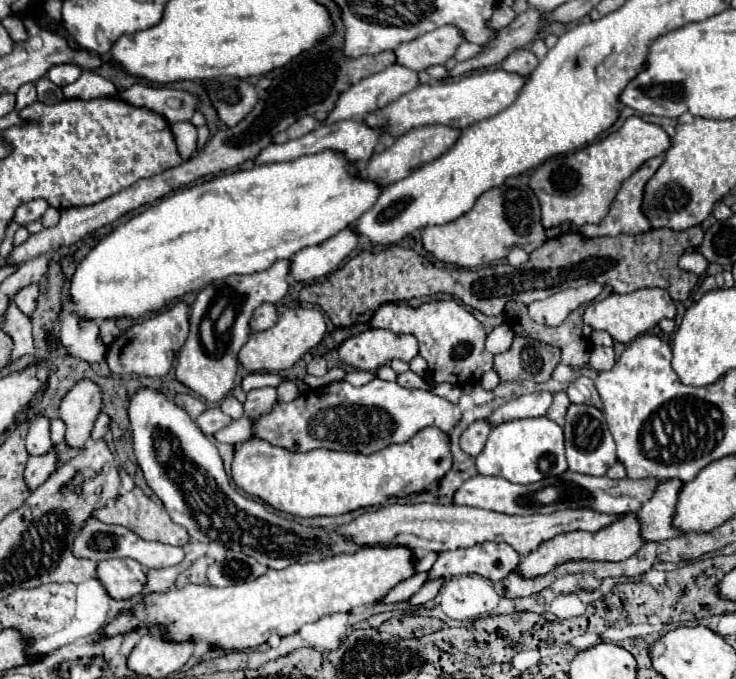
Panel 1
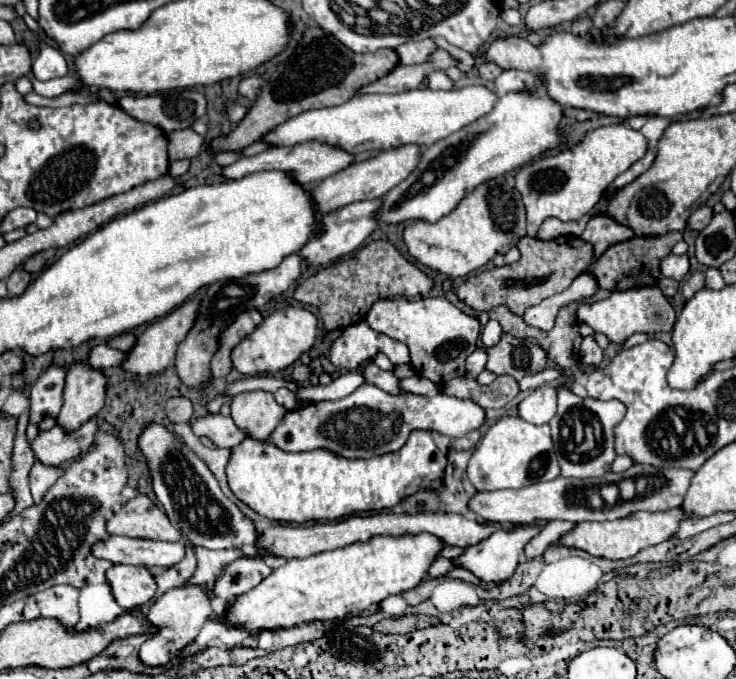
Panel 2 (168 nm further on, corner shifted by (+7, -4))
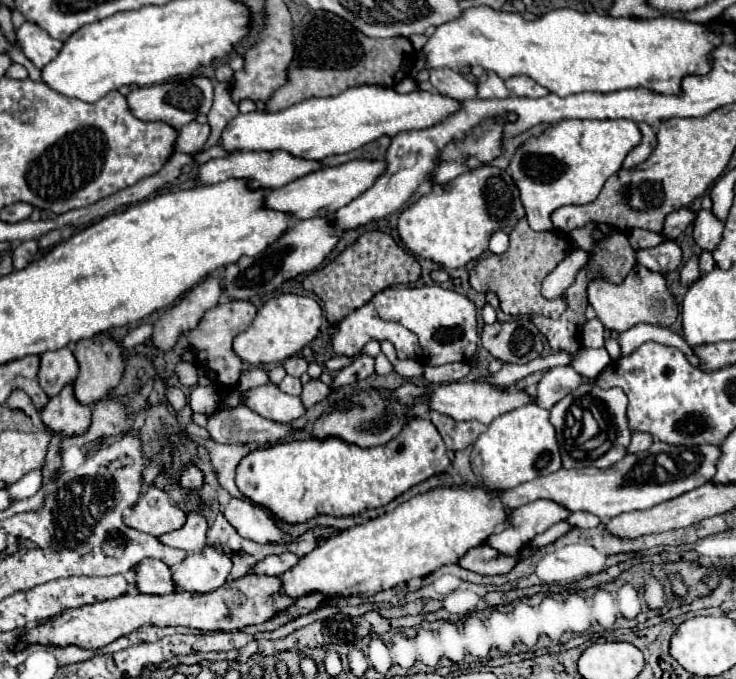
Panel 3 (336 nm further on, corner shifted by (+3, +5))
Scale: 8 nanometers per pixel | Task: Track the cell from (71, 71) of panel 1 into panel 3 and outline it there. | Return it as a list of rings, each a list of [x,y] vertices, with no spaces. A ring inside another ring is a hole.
[[[25,22],[17,30],[17,44],[21,46],[25,56],[37,68],[45,68],[51,60],[55,60],[55,56],[63,48],[61,40],[47,36],[47,32],[43,32],[43,28],[39,28],[37,24],[31,24],[31,22]]]

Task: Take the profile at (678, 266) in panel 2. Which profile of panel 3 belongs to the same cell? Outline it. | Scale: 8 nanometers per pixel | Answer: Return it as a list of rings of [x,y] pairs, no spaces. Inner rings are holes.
[[[669,240],[669,242],[655,246],[655,248],[639,250],[637,260],[639,260],[639,264],[647,266],[653,272],[669,274],[669,272],[675,272],[681,266],[683,252],[681,252],[681,246],[677,242]]]

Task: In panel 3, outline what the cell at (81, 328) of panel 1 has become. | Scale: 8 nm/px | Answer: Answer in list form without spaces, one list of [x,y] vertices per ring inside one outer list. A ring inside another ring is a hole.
[[[141,324],[139,328],[135,328],[133,332],[129,332],[129,334],[125,336],[125,340],[121,342],[121,348],[123,348],[123,350],[131,350],[131,348],[135,348],[137,344],[143,344],[143,342],[151,336],[151,332],[153,332],[153,326],[151,326],[151,324]]]

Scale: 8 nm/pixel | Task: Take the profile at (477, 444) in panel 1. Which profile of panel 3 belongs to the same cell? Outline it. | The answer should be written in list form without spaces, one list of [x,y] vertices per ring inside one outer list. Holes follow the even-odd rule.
[[[429,412],[429,420],[435,424],[435,428],[441,432],[445,444],[449,450],[457,452],[463,450],[465,446],[473,444],[477,440],[479,434],[483,434],[487,430],[485,424],[479,424],[475,420],[469,422],[455,422],[449,416],[443,416],[439,412]]]

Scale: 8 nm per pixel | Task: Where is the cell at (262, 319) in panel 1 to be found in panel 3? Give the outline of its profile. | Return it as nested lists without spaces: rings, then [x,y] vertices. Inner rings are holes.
[[[229,300],[215,308],[211,308],[199,322],[199,328],[187,332],[187,340],[191,346],[195,346],[199,352],[195,356],[195,364],[205,364],[205,368],[217,372],[217,384],[225,388],[233,388],[241,376],[241,360],[233,352],[233,338],[247,330],[257,314],[257,308],[251,302],[245,300]]]

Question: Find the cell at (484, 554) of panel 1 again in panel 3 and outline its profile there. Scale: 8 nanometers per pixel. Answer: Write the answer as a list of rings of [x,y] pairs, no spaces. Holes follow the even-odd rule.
[[[535,500],[521,508],[507,512],[507,528],[503,532],[491,534],[487,546],[503,552],[503,556],[515,556],[519,550],[531,542],[537,534],[545,532],[549,526],[565,520],[571,512],[551,500]]]

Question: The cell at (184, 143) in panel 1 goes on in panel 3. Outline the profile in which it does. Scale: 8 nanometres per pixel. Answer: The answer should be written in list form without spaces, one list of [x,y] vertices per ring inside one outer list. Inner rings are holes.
[[[199,122],[185,124],[179,130],[175,152],[197,152],[207,142],[207,138],[209,138],[209,124],[199,124]]]

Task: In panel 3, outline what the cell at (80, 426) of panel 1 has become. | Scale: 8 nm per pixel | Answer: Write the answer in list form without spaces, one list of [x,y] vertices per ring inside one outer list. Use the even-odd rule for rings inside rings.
[[[99,334],[89,340],[79,340],[75,344],[73,354],[79,362],[79,376],[73,382],[73,388],[75,388],[75,398],[81,404],[93,404],[103,400],[109,394],[109,390],[113,390],[119,384],[123,368],[125,368],[121,352],[123,352],[121,346],[115,340],[111,340],[107,334]]]

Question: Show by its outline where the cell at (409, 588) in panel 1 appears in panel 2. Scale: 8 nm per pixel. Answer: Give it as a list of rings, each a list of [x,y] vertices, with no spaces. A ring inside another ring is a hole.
[[[441,557],[441,559],[437,559],[435,565],[429,569],[429,577],[443,577],[443,575],[447,575],[451,569],[455,569],[455,567],[457,567],[457,565],[453,563],[453,559]]]

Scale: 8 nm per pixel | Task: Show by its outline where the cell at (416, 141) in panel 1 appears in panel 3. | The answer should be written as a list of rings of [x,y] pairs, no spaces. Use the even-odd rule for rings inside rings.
[[[351,160],[341,166],[327,166],[317,172],[311,172],[303,178],[297,178],[295,182],[289,182],[281,188],[273,188],[267,192],[265,204],[273,210],[289,212],[297,218],[317,218],[317,216],[329,216],[335,214],[337,208],[349,204],[353,198],[363,194],[375,180],[387,170],[387,162],[381,160]]]

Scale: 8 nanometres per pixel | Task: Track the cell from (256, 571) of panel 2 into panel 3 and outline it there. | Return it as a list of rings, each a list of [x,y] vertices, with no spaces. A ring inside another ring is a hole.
[[[283,552],[283,554],[275,554],[275,556],[267,556],[263,560],[259,560],[251,572],[253,574],[263,574],[263,576],[279,576],[283,574],[287,568],[295,566],[299,560],[297,554],[291,554],[291,552]]]

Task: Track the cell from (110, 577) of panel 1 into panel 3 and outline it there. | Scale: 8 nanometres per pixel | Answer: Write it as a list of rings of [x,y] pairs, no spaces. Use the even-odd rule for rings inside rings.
[[[145,558],[135,568],[135,588],[141,594],[171,594],[173,580],[169,568],[157,558]]]

